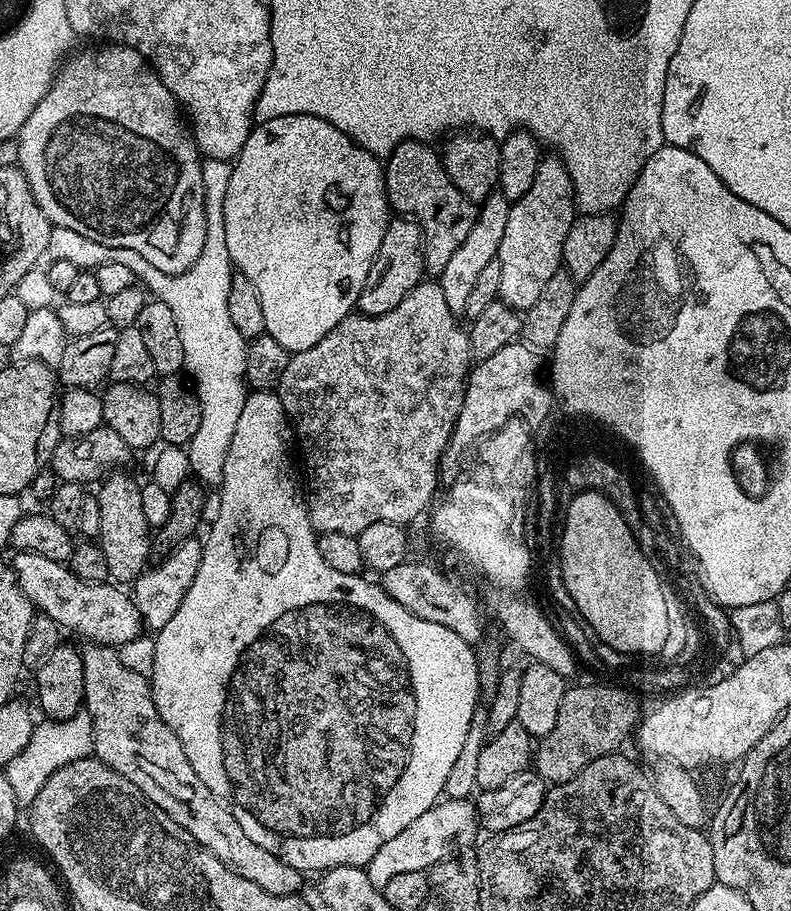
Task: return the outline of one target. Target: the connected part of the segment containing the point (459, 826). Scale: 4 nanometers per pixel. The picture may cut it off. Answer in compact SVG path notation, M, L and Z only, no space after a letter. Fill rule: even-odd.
M441 799L430 810L426 810L426 814L414 818L414 822L410 822L410 826L402 830L402 834L394 834L394 838L390 838L390 842L386 842L386 846L382 846L382 850L378 850L374 858L370 858L366 865L370 882L383 890L390 878L406 874L406 870L423 872L431 869L432 865L449 859L455 853L452 852L455 848L468 848L472 843L475 845L476 828L478 829L478 808L471 799Z

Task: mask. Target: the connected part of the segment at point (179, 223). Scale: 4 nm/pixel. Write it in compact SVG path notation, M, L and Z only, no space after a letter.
M108 42L103 46L92 47L96 48L88 48L85 52L78 53L68 65L65 63L57 71L51 86L48 87L48 93L42 98L42 102L38 102L38 106L34 106L30 118L26 118L26 122L21 126L14 140L16 156L20 159L18 167L28 180L40 208L47 213L48 219L55 227L78 230L78 234L86 234L86 238L94 238L94 242L102 242L102 246L134 250L142 254L149 269L157 268L158 271L164 272L160 274L165 277L174 278L195 263L208 237L210 221L204 217L204 172L200 169L201 153L197 149L195 139L190 135L181 105L176 103L170 89L162 83L152 65L143 56L124 44Z

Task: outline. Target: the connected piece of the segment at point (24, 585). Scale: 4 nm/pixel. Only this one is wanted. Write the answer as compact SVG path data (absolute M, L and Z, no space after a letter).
M33 552L15 553L10 567L16 576L18 586L26 598L43 615L48 616L61 629L85 636L85 641L94 644L119 646L142 635L142 619L139 606L133 597L123 592L123 587L112 582L96 583L83 580L72 572L67 563L51 560Z

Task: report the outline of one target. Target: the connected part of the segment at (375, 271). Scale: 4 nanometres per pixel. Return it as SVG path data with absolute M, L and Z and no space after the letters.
M392 218L386 226L386 234L382 234L382 246L378 246L378 254L374 254L374 262L370 266L370 274L366 274L366 286L362 286L362 294L358 294L356 308L366 316L381 316L410 290L414 290L425 279L424 239L420 227L411 218Z

